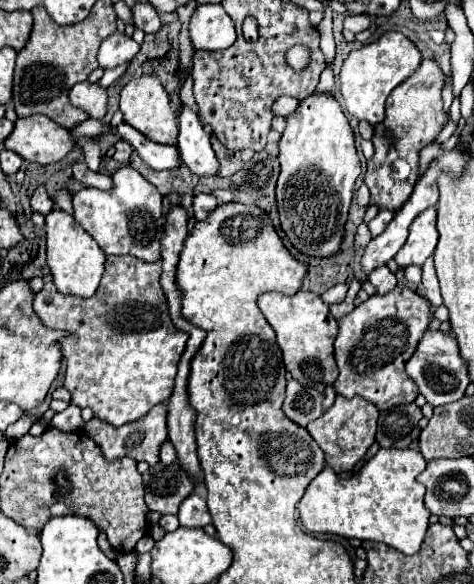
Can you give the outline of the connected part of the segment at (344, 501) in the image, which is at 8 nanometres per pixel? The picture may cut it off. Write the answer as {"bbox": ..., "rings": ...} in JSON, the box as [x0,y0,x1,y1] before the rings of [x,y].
{"bbox":[297,448,431,554],"rings":[[[381,448],[361,470],[351,476],[339,476],[329,466],[325,466],[317,478],[307,486],[297,508],[301,512],[301,522],[306,532],[311,534],[337,534],[343,538],[373,540],[383,542],[403,554],[415,554],[425,538],[431,512],[423,504],[425,486],[417,482],[419,472],[425,470],[425,460],[417,450],[397,450]]]}

